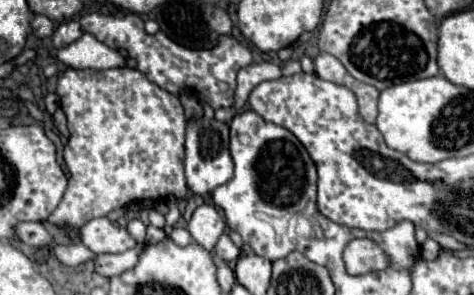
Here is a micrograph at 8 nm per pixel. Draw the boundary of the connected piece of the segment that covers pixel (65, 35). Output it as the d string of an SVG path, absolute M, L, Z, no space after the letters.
M67 21L67 23L61 23L57 27L57 31L53 33L53 45L57 49L63 49L71 43L75 43L79 37L83 35L83 27L79 21Z

